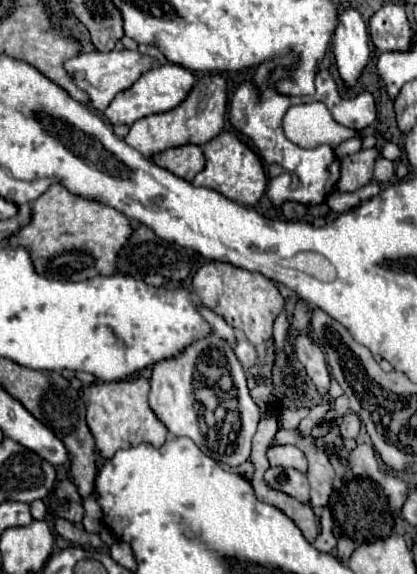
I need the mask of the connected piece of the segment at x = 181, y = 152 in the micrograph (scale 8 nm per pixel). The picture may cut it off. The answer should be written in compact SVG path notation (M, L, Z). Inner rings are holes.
M185 144L183 148L167 148L155 154L153 162L187 182L191 182L195 174L205 166L203 150L197 144Z

